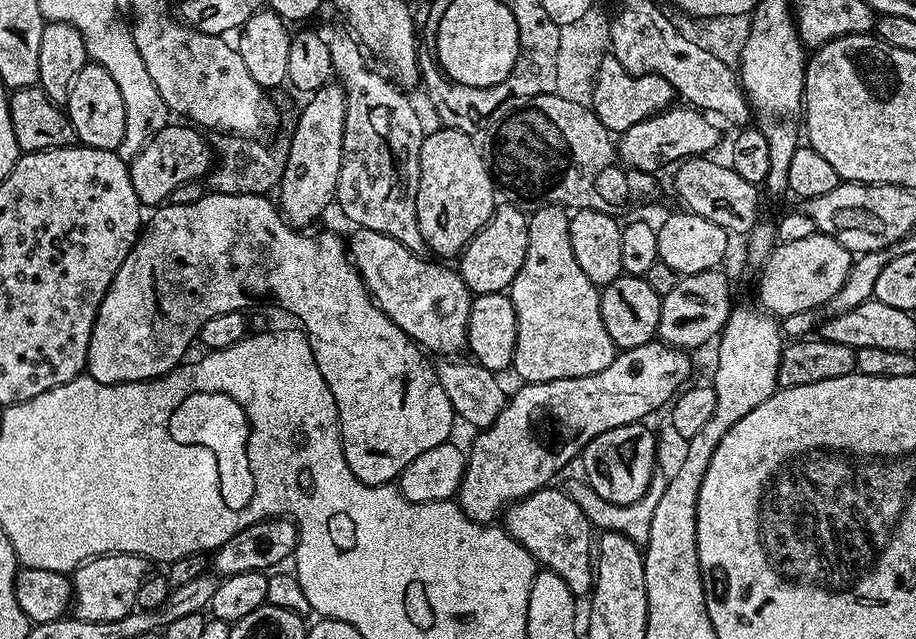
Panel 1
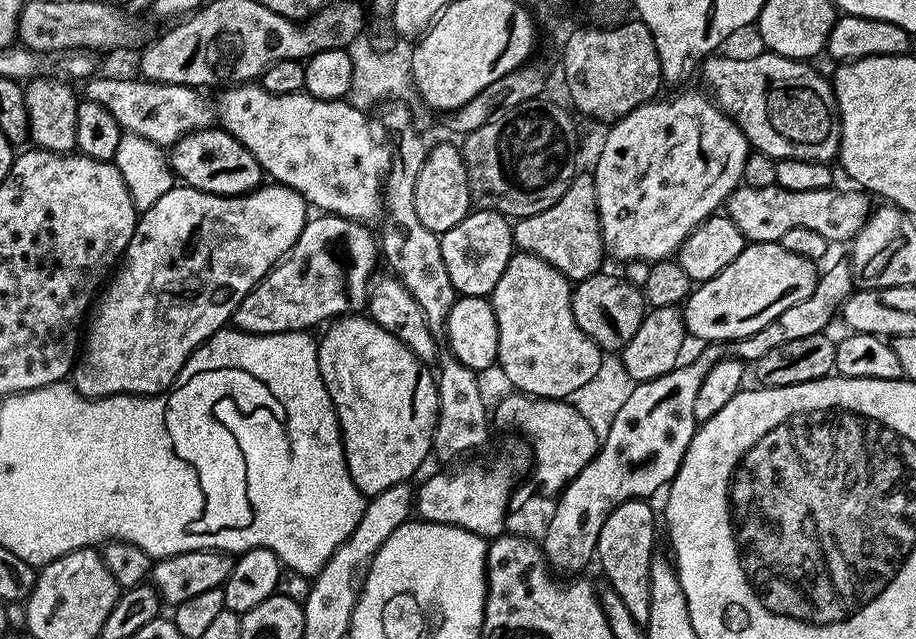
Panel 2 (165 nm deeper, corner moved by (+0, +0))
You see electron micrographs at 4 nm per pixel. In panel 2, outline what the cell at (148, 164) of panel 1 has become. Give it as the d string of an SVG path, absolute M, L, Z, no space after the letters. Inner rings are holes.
M219 126L191 132L171 145L170 167L179 179L180 176L184 179L181 181L187 187L219 196L243 196L246 192L256 191L262 184L260 164L254 154Z

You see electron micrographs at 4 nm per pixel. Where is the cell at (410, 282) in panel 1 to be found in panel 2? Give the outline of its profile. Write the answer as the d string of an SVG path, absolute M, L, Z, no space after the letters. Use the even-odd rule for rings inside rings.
M316 214L313 220L311 217L300 229L300 234L295 237L291 248L287 249L271 270L256 283L254 290L250 290L246 298L242 298L242 302L234 310L231 323L239 331L255 336L303 332L312 330L315 324L323 325L333 318L363 309L368 299L370 281L373 279L372 271L376 268L376 256L378 260L378 240L377 237L376 240L372 237L372 231L371 227L356 220L343 220L341 216Z

